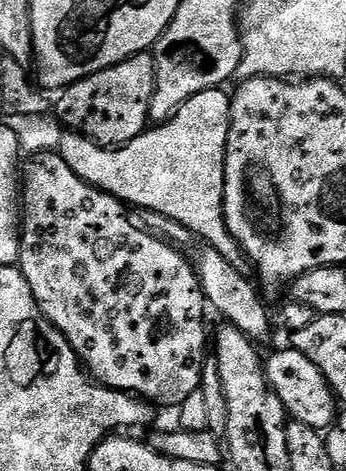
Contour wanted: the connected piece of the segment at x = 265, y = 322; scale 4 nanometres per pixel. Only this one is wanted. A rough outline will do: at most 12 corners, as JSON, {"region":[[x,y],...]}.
{"region":[[202,243],[192,264],[209,308],[251,341],[272,317],[259,286]]}

